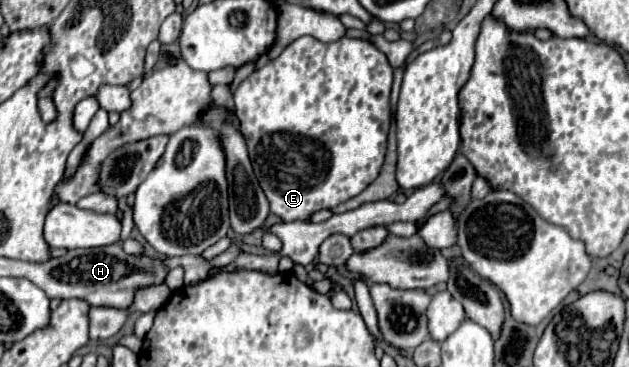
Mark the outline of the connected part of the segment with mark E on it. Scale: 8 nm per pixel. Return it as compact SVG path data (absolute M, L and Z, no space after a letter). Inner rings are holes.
M309 35L295 39L291 45L285 47L285 51L277 59L255 69L247 79L243 79L239 83L239 87L233 93L237 117L241 121L241 133L245 137L255 175L257 175L259 185L271 203L271 213L279 215L283 221L305 221L315 211L331 209L331 207L359 195L367 185L371 185L375 181L375 177L379 175L379 169L383 165L385 151L387 151L387 133L389 133L389 123L391 123L391 107L389 107L391 85L393 85L393 67L389 65L385 53L379 51L371 41L341 37L333 43L323 43L323 41L309 37Z

